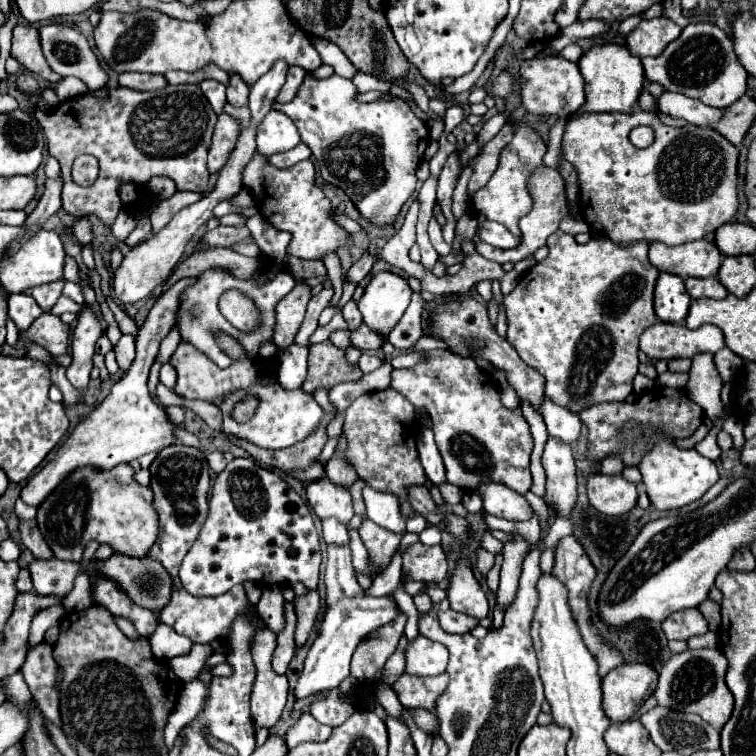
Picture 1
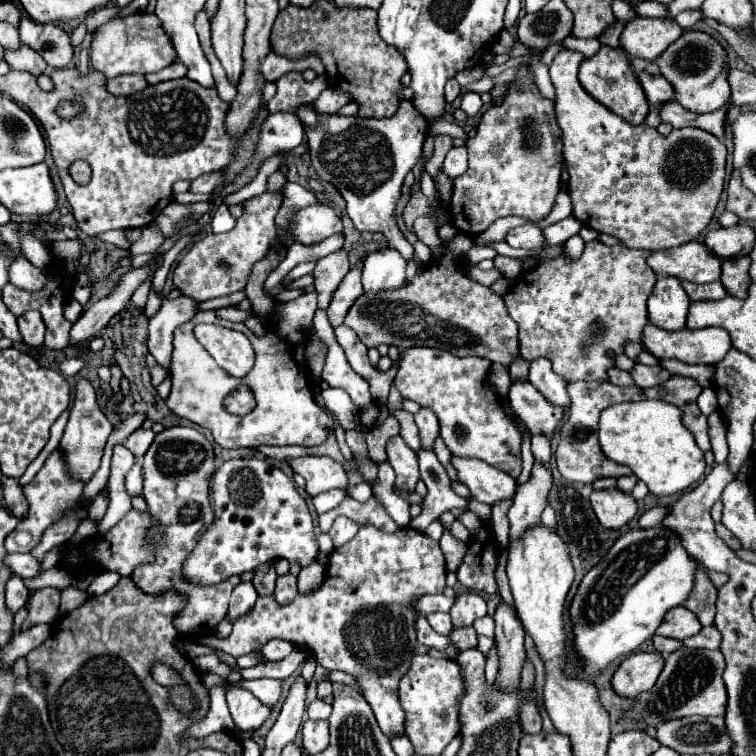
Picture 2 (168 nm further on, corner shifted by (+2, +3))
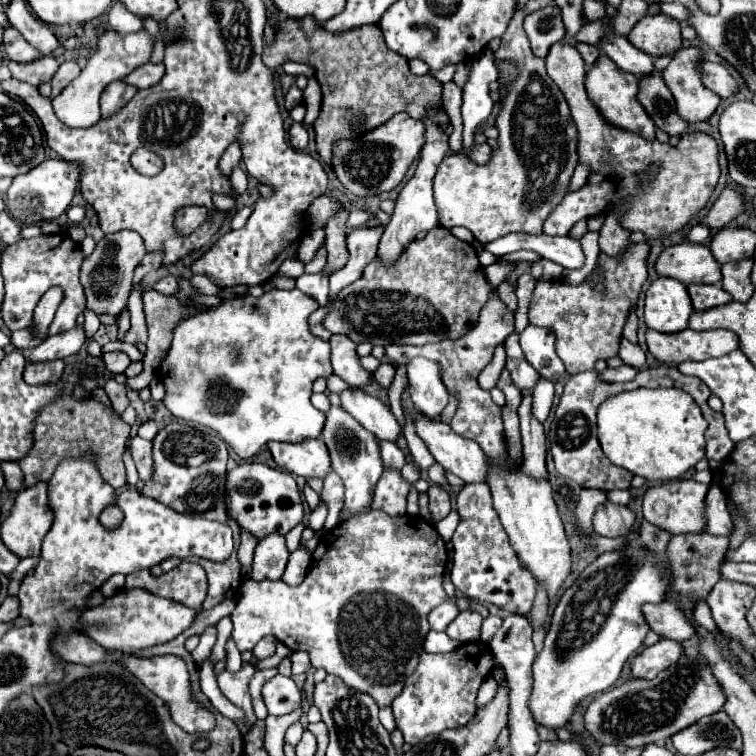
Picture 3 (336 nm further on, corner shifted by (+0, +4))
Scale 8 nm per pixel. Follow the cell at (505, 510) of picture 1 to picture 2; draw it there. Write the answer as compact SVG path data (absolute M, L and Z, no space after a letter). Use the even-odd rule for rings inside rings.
M452 457L452 465L458 471L458 479L470 489L472 497L480 503L494 505L498 501L514 499L516 481L498 469L492 469L484 461Z

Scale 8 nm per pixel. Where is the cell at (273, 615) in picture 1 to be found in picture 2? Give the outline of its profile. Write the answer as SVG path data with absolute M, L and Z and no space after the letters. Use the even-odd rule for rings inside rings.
M260 565L256 571L254 571L254 587L256 591L264 597L264 595L272 595L274 593L274 583L276 583L276 571L274 571L274 565Z

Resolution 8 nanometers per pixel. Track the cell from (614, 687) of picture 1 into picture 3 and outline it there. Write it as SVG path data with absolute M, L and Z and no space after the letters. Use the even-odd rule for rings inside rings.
M660 638L654 646L644 648L632 662L632 678L652 678L670 668L684 654L684 646L670 638Z

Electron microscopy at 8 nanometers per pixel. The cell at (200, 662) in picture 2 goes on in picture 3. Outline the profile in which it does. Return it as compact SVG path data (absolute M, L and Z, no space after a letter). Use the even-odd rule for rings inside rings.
M228 640L226 652L228 652L228 660L226 660L225 669L228 672L238 672L240 670L240 664L242 664L242 658L240 658L240 652L236 650L236 644L232 640Z

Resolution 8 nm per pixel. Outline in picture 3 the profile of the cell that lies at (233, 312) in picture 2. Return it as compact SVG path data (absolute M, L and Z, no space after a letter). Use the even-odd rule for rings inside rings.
M146 290L142 296L142 304L148 326L148 350L144 356L142 374L126 382L126 386L134 392L140 392L152 382L156 370L160 368L160 360L164 360L164 352L168 352L172 324L176 324L176 320L184 318L190 312L190 308L180 308L174 296L164 296L156 290Z

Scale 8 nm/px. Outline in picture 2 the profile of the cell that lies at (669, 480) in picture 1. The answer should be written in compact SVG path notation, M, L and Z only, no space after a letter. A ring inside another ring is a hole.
M662 401L618 403L600 415L600 447L606 457L632 469L644 481L652 495L672 497L688 491L706 471L704 451L696 445L692 433L682 425L682 413Z

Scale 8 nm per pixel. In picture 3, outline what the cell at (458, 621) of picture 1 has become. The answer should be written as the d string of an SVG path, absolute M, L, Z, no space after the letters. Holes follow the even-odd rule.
M452 596L452 598L448 598L446 602L442 602L440 606L436 606L436 608L430 612L428 620L430 620L430 626L432 626L434 630L444 630L458 614L460 614L460 610L458 610L458 606L456 606L456 598Z

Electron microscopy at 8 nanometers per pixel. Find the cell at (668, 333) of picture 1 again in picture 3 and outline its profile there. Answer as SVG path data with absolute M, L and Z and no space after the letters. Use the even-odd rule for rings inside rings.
M686 328L678 334L646 332L646 344L650 354L664 364L680 364L686 360L706 360L726 356L738 348L738 336L730 330L696 332Z

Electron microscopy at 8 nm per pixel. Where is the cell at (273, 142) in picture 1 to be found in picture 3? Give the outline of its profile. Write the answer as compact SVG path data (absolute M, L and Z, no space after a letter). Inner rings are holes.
M294 122L292 128L290 128L290 144L292 144L292 148L296 148L296 150L304 150L306 144L308 144L308 132L306 132L306 128L304 128L302 124L298 124L298 122Z

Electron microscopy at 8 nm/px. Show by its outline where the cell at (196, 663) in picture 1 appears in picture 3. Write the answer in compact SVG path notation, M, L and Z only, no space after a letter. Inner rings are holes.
M380 510L356 514L320 538L312 568L302 584L288 586L282 580L256 582L246 578L238 588L240 600L232 612L232 638L238 650L244 652L272 634L294 652L306 650L314 668L324 668L328 674L340 676L358 692L370 694L378 706L390 706L418 664L424 638L430 630L430 610L448 598L442 588L446 562L448 552L444 540L422 516L388 516Z

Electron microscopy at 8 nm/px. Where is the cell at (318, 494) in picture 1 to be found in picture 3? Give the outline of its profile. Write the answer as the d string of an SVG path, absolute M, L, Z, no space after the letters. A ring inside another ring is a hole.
M320 438L302 440L296 444L268 442L268 448L274 456L274 462L296 476L326 478L326 474L332 470L328 460L328 448L324 448L324 442Z

